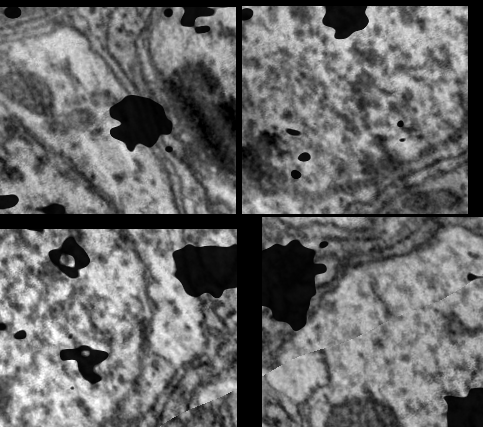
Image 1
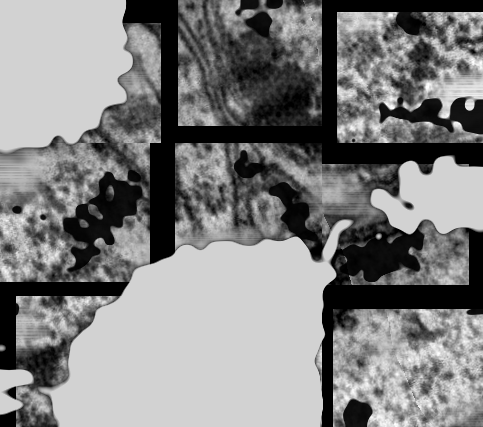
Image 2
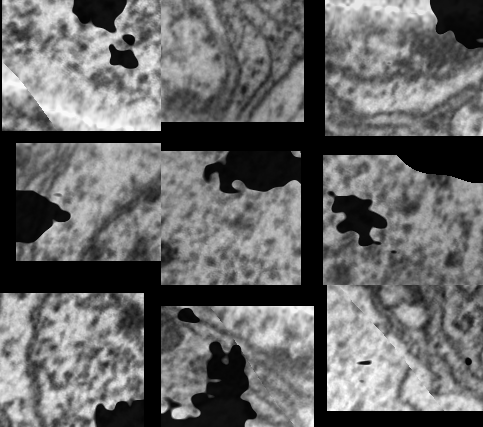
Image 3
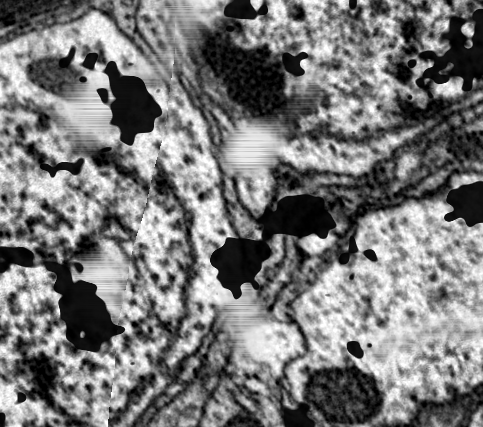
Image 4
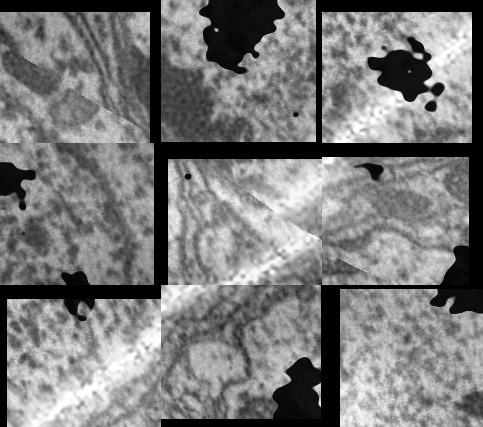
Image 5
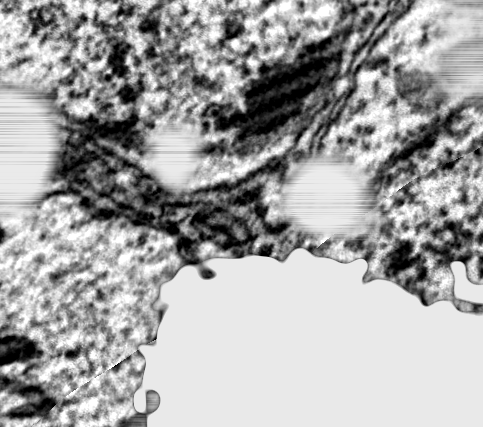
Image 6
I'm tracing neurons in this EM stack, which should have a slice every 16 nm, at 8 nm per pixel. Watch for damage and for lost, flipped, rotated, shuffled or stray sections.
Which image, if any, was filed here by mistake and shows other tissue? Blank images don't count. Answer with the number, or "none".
none

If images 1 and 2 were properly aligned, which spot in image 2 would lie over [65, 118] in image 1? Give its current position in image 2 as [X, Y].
[130, 115]

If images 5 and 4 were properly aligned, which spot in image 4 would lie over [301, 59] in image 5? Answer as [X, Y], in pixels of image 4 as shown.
[363, 17]

